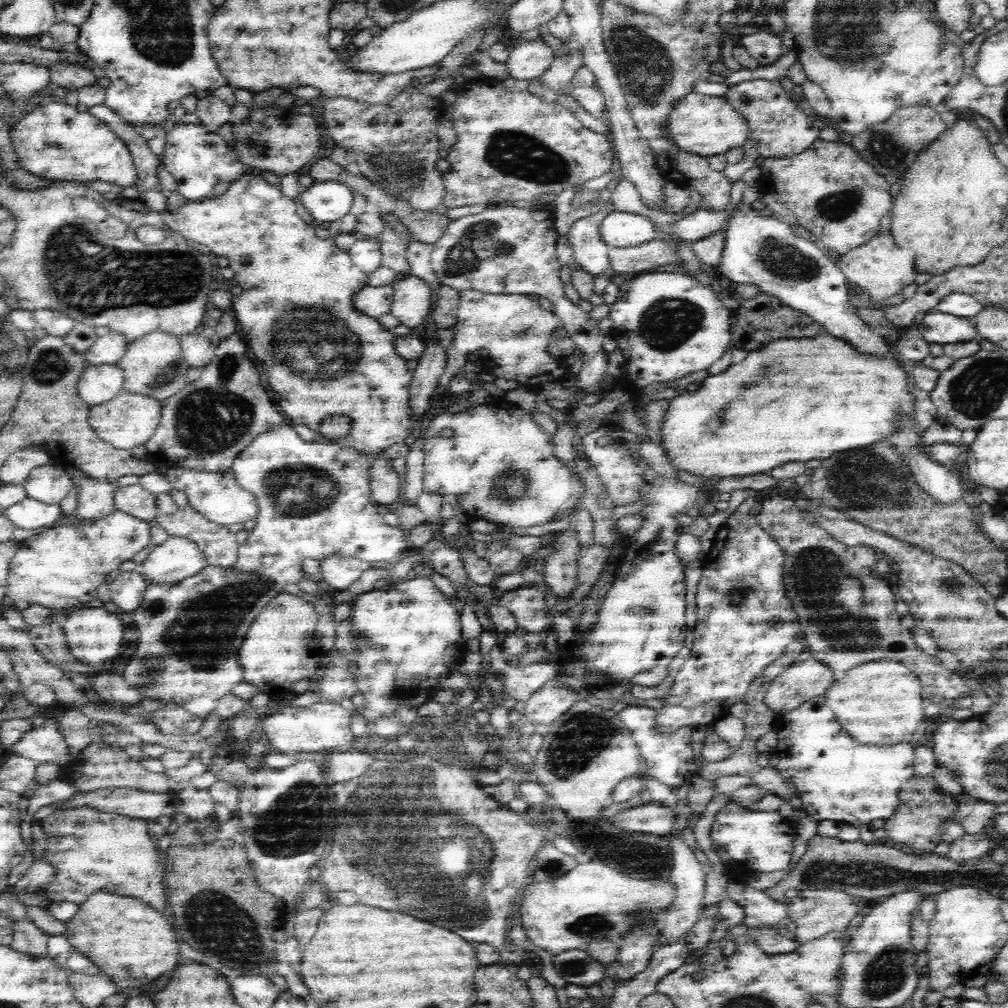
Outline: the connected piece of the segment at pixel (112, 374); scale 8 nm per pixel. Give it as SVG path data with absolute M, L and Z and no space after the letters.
M114 364L88 366L79 380L79 396L91 407L115 398L124 385L122 368Z

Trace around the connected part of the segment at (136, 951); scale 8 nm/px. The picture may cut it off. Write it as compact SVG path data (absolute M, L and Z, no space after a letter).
M92 894L75 916L65 922L63 934L71 941L72 948L88 954L114 982L120 984L128 974L136 974L136 986L132 988L144 986L144 980L152 982L160 972L176 970L180 962L180 940L172 924L162 912L146 906L138 898Z

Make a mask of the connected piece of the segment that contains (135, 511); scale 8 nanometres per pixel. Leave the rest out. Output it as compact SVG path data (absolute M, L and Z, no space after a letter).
M140 483L119 487L114 505L116 510L149 523L156 523L159 516L156 495L150 494Z

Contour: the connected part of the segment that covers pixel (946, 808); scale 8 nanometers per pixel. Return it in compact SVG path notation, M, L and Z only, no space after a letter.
M915 775L901 786L896 812L890 818L884 819L885 842L932 852L940 843L940 826L944 824L944 820L954 818L953 813L957 806L958 799L937 793L932 777L921 779Z

